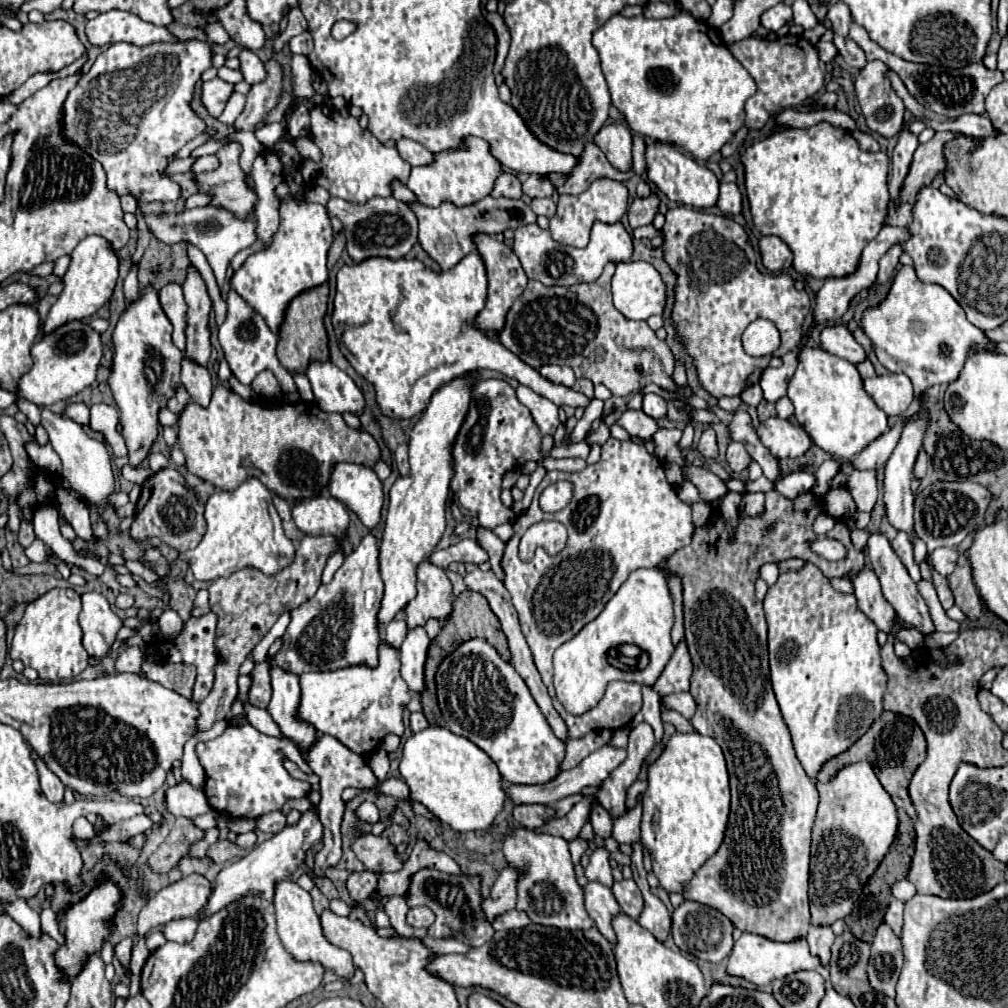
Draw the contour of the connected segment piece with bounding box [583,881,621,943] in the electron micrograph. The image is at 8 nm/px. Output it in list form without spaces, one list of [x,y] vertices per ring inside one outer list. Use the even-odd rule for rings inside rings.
[[[589,881],[585,887],[585,909],[589,913],[589,917],[595,921],[599,933],[603,933],[603,937],[607,941],[615,941],[615,933],[611,927],[611,917],[617,915],[621,911],[619,903],[613,897],[613,891],[605,885],[601,885],[599,881]]]

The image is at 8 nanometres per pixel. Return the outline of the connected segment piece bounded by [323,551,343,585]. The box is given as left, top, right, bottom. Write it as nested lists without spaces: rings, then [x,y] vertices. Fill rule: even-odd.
[[[339,551],[339,553],[335,553],[329,561],[327,561],[327,565],[325,565],[325,571],[323,571],[323,583],[327,585],[329,581],[331,581],[331,577],[333,577],[333,573],[341,567],[341,563],[343,563],[343,553]]]

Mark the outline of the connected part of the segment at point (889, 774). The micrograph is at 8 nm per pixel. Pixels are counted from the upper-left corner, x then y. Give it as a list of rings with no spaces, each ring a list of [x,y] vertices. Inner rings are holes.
[[[883,711],[881,717],[873,721],[869,731],[861,739],[857,739],[847,751],[829,759],[821,767],[821,771],[817,773],[817,781],[829,781],[843,765],[849,765],[855,761],[869,761],[875,775],[881,779],[885,791],[891,795],[893,803],[897,807],[905,809],[911,819],[915,819],[915,809],[907,797],[907,785],[911,781],[913,771],[919,767],[919,763],[923,759],[925,759],[925,737],[923,737],[923,731],[919,729],[919,725],[911,717],[891,713],[891,711]],[[867,747],[869,747],[869,755],[867,755]]]

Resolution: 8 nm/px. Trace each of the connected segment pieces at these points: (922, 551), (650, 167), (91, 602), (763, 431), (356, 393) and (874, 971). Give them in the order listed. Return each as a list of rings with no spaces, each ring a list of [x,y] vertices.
[[[917,419],[911,421],[909,425],[905,425],[901,439],[895,447],[895,451],[891,453],[887,465],[885,465],[885,483],[883,483],[883,503],[885,503],[885,511],[887,511],[887,519],[889,523],[897,529],[897,531],[905,531],[913,543],[913,557],[917,563],[921,563],[927,555],[927,547],[923,545],[923,541],[919,541],[919,537],[913,531],[913,491],[911,491],[911,477],[913,477],[913,463],[917,459],[917,453],[923,445],[923,433],[925,433],[927,421],[925,419]]]
[[[661,141],[649,143],[647,149],[645,149],[645,161],[647,161],[647,177],[649,177],[649,181],[661,193],[665,193],[671,201],[693,205],[697,209],[713,207],[717,203],[717,197],[719,197],[719,181],[713,175],[713,171],[709,171],[705,165],[695,163],[693,157],[677,151],[673,145],[661,143]]]
[[[83,593],[81,601],[83,609],[79,613],[79,625],[83,629],[83,647],[89,655],[105,657],[121,627],[121,619],[111,611],[101,593]]]
[[[779,417],[761,421],[757,427],[757,435],[777,459],[801,457],[811,445],[809,435],[801,427],[795,427],[791,421]]]
[[[311,361],[305,369],[305,375],[311,381],[315,403],[323,411],[351,411],[355,415],[361,415],[365,409],[365,399],[359,387],[331,361]]]
[[[881,923],[871,943],[871,959],[867,967],[871,987],[881,993],[887,993],[889,997],[895,997],[895,985],[901,967],[903,967],[901,941],[887,923]]]

